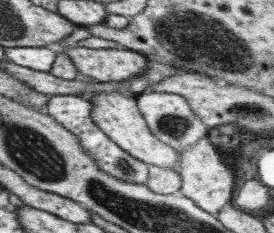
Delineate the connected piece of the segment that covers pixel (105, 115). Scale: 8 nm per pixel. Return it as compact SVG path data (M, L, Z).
M96 92L83 97L86 97L90 102L89 116L91 120L110 141L118 145L118 148L123 149L146 165L152 164L166 169L178 168L178 153L175 149L161 143L154 135L150 134L149 127L145 124L144 118L138 111L134 95L122 92Z

